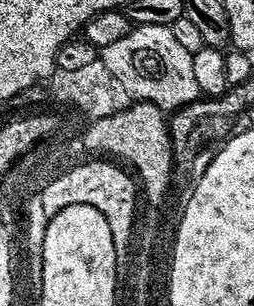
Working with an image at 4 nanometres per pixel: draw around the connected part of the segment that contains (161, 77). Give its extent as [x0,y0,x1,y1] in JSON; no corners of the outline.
[99,26,202,109]

